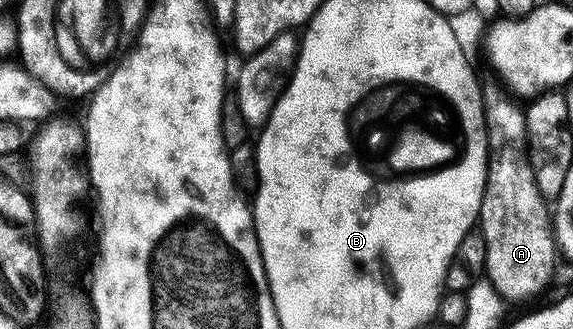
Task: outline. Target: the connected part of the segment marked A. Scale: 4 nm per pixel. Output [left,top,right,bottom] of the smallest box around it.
[476,82,556,304]

